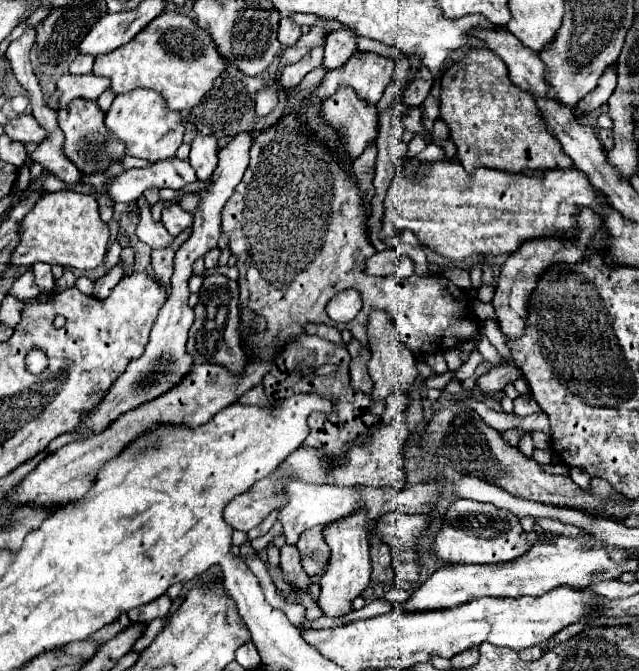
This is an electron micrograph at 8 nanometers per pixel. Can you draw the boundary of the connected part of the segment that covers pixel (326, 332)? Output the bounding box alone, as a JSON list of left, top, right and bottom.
[304,324,342,344]

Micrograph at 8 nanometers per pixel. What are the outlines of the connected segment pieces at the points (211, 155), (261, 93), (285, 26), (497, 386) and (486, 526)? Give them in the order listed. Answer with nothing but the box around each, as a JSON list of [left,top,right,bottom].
[[190,136,218,180],[254,86,278,118],[278,18,302,46],[478,362,520,392],[434,498,538,564]]

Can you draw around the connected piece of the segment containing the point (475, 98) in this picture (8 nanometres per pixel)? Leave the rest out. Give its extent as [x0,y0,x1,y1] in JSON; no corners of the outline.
[440,48,572,176]

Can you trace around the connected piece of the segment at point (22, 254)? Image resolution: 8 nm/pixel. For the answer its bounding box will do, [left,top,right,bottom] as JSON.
[14,190,110,270]

